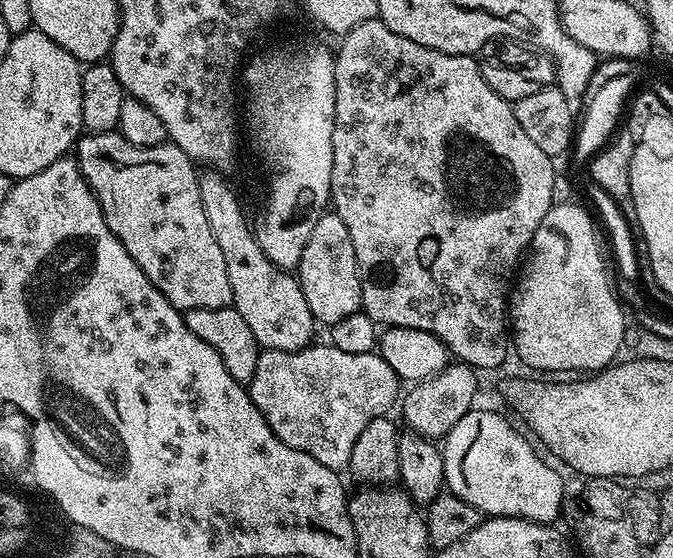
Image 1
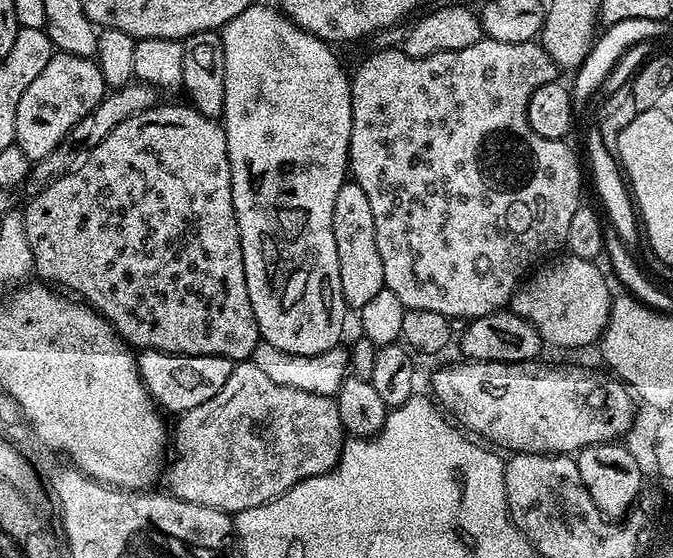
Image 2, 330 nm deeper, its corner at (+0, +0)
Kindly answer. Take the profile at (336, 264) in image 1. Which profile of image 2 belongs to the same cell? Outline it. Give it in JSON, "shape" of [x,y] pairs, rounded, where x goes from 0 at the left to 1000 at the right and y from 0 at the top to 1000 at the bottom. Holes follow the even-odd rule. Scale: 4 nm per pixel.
{"shape":[[[513,326],[496,355],[496,441],[502,441],[502,498],[508,498],[508,534],[519,554],[533,556],[571,518],[568,462],[562,462],[562,434],[556,427],[556,384],[538,333]]]}

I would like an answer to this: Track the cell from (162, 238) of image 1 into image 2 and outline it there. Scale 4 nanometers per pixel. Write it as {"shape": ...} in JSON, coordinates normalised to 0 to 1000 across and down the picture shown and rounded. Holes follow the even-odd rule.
{"shape":[[[278,185],[242,186],[211,204],[199,204],[199,211],[187,211],[187,219],[169,226],[169,233],[163,233],[163,240],[158,240],[158,247],[140,262],[123,297],[74,326],[74,333],[40,360],[42,367],[34,367],[39,434],[45,434],[48,478],[64,507],[117,534],[156,566],[168,591],[198,625],[227,624],[257,631],[260,638],[333,638],[346,649],[366,645],[388,615],[388,606],[383,577],[377,570],[377,548],[371,541],[371,520],[366,520],[366,484],[360,470],[360,434],[345,353],[342,283],[336,269],[333,226],[325,213],[303,208]]]}

